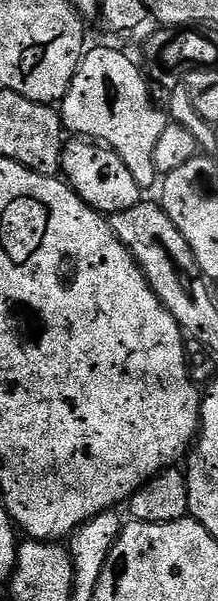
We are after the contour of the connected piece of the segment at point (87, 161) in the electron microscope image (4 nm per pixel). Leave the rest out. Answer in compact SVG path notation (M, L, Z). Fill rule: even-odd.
M75 137L63 148L62 174L66 182L94 209L110 217L144 202L145 191L133 181L129 165L110 147L86 137Z

